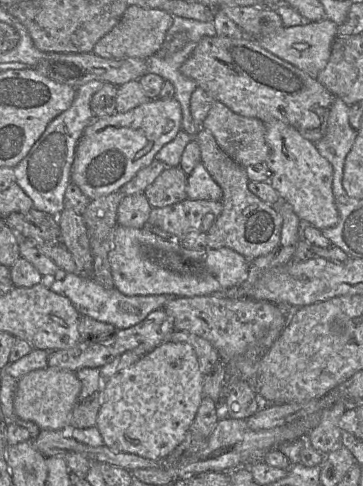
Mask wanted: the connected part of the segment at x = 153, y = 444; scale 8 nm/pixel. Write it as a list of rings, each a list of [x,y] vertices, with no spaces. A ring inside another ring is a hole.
[[[167,340],[135,364],[103,380],[97,417],[104,445],[118,453],[164,459],[184,440],[204,397],[204,377],[193,346]]]

